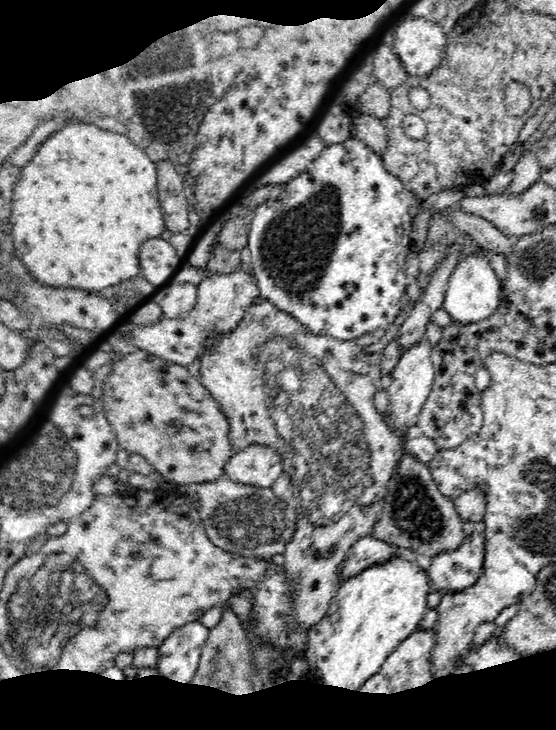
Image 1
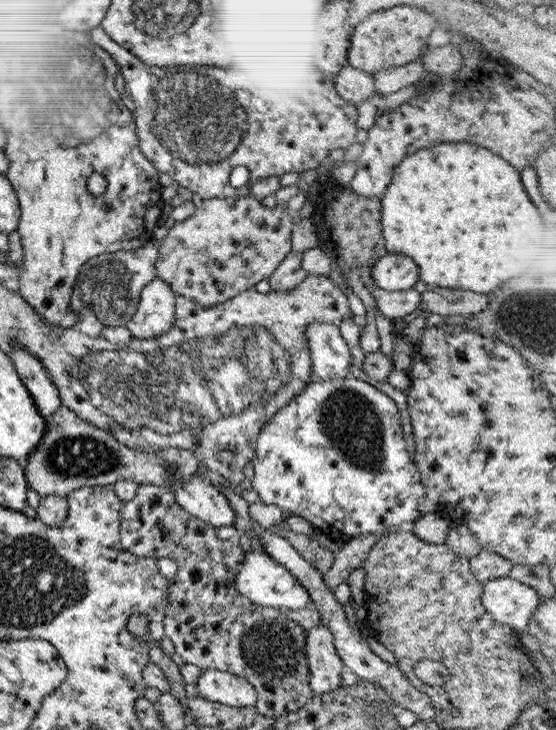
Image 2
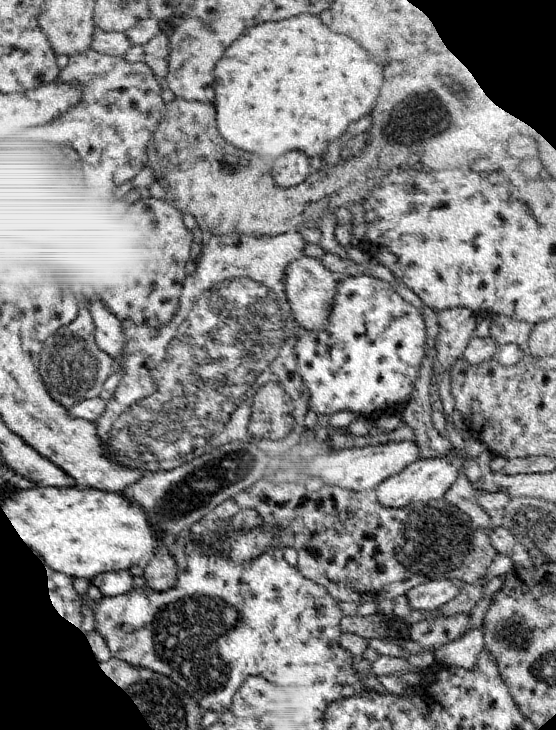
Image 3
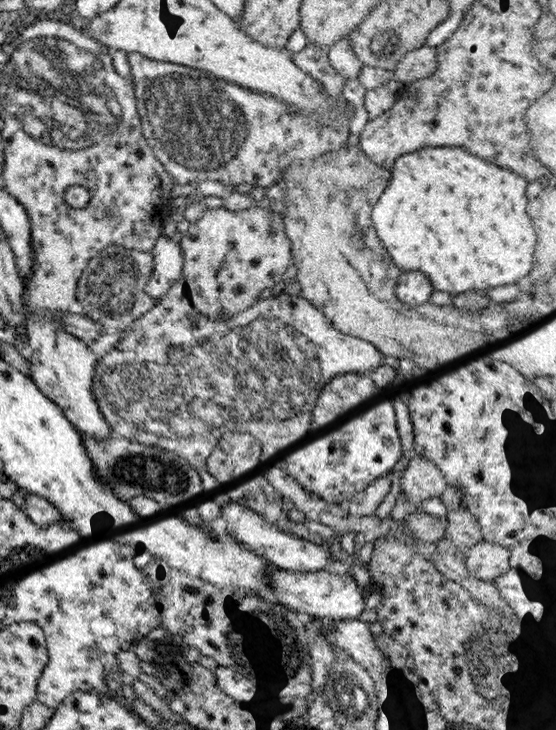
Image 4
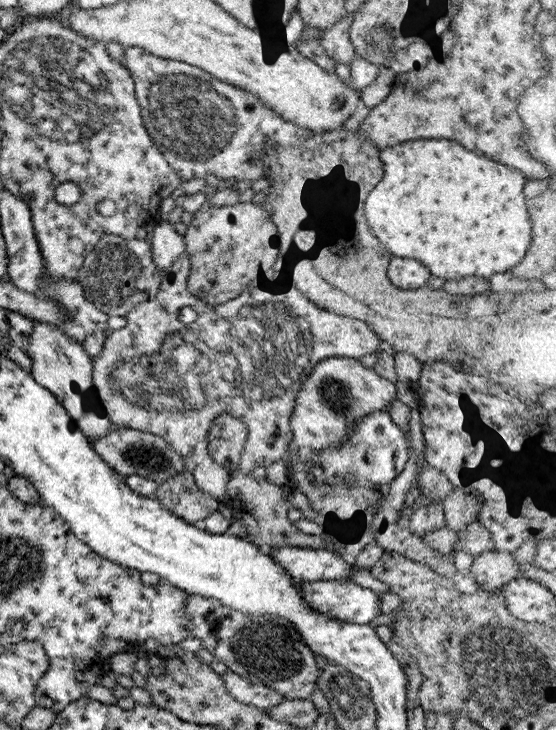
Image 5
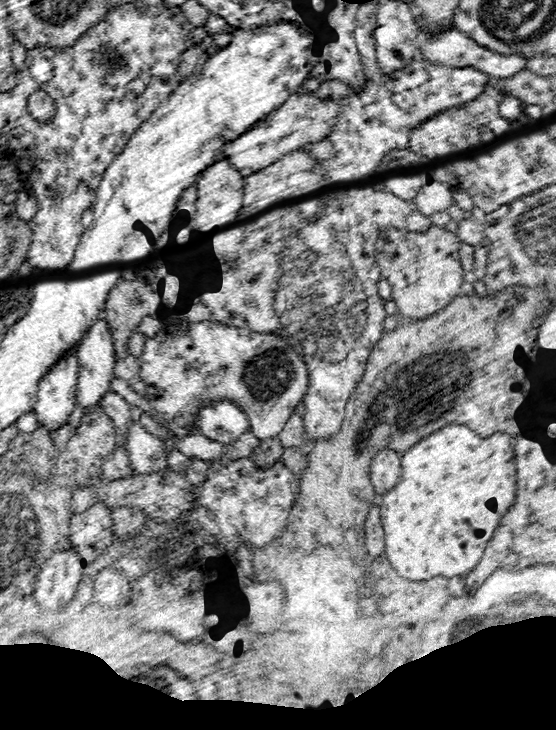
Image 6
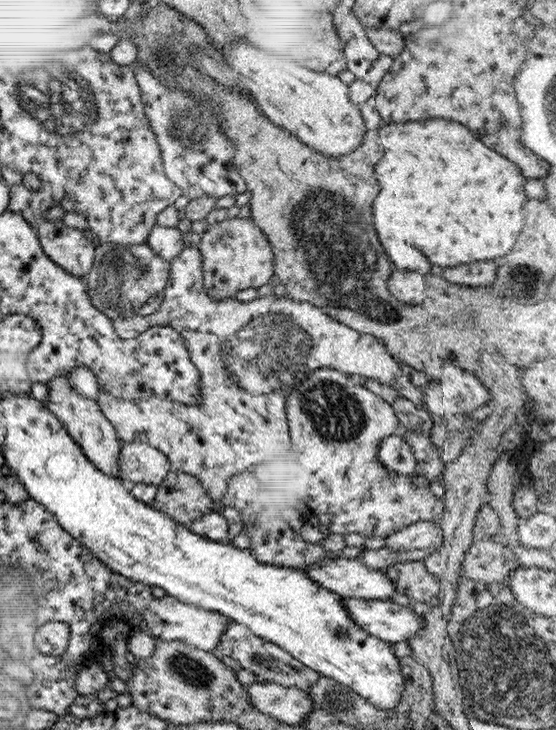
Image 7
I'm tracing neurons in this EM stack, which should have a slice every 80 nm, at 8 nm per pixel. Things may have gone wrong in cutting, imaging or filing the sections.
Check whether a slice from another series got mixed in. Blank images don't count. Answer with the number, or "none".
none

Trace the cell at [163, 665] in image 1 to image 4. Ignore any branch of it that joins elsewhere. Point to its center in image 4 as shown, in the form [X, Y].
[12, 216]

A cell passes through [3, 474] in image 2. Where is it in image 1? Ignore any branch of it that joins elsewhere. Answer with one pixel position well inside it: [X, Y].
[449, 572]

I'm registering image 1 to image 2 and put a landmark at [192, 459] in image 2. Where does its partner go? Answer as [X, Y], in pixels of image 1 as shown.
[379, 391]

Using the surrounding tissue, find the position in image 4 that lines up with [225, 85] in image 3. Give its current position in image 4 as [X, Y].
[411, 177]

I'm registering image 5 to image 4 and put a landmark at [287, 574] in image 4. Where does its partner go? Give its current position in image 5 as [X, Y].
[291, 582]

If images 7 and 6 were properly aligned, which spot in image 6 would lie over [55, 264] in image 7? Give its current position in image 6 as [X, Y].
[429, 122]

